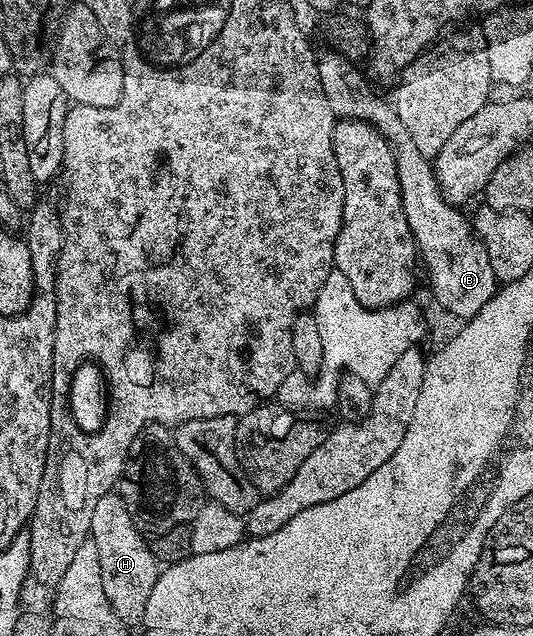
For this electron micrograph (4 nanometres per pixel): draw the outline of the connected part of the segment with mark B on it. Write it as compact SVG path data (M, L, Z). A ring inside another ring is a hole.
M334 51L320 52L317 60L319 62L319 74L321 75L321 87L325 87L325 99L329 99L329 107L334 111L336 118L343 119L353 115L356 121L368 121L376 131L380 133L391 145L395 152L395 163L397 165L397 183L399 184L399 195L401 207L405 211L405 219L409 223L409 231L414 239L418 252L421 254L421 263L427 267L427 277L431 280L431 293L439 305L444 305L453 316L458 319L470 319L493 299L497 292L497 280L489 263L489 254L475 234L475 228L469 220L468 214L463 214L456 206L450 205L439 194L439 185L435 182L435 170L427 153L417 151L413 139L409 139L409 131L401 123L394 104L383 97L378 97L371 90L372 82L358 69L359 65L349 57L342 57Z

